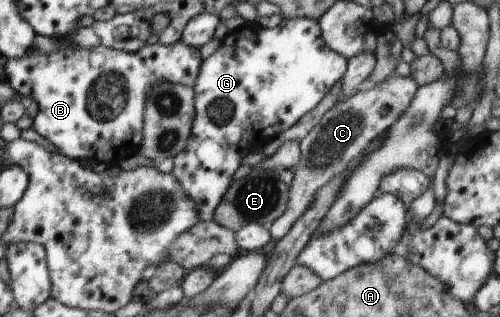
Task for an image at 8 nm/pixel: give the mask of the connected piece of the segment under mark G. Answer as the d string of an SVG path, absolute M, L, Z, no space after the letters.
M282 18L275 28L261 28L253 23L251 25L246 24L233 31L228 31L226 38L220 43L219 48L211 56L201 61L198 80L196 80L196 86L193 88L195 90L194 112L196 114L194 114L194 122L192 122L190 139L188 144L186 144L186 148L174 157L174 167L171 171L174 174L174 178L180 182L184 194L196 206L198 221L211 221L213 219L216 208L222 202L224 194L228 192L228 186L233 181L234 172L242 165L242 157L253 152L261 152L270 139L276 138L279 134L294 126L306 112L314 110L314 106L318 106L318 102L330 92L330 88L343 77L347 69L347 60L345 56L334 52L329 46L326 46L324 39L320 36L318 20L313 18L292 18L292 20Z

